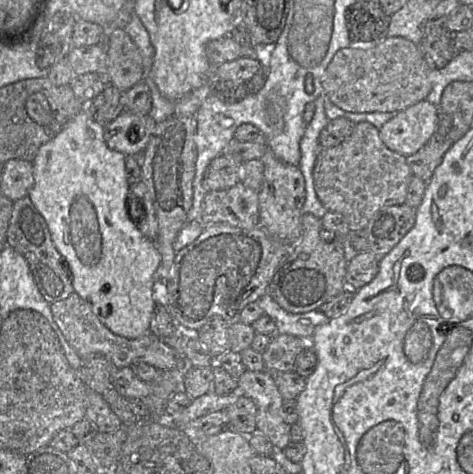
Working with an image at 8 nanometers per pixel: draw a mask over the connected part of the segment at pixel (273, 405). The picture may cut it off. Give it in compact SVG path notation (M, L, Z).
M246 370L238 379L239 397L244 396L253 400L257 407L257 432L263 434L274 447L284 449L290 440L290 425L281 416L283 398L277 388L274 372L267 370L254 372Z

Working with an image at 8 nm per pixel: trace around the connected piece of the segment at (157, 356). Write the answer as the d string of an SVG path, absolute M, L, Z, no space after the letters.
M76 292L64 300L52 303L51 311L63 335L80 356L101 354L116 368L133 367L138 363L146 363L161 372L175 369L181 360L184 360L183 357L180 357L178 350L170 347L151 332L135 339L114 334L93 313L91 306Z

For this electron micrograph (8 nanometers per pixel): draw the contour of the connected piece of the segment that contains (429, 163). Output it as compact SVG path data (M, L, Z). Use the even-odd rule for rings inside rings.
M439 110L438 125L428 140L416 153L406 156L406 161L414 176L428 182L434 170L443 160L445 153L453 145L449 138L450 119Z

